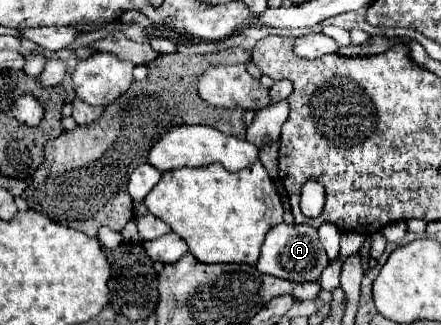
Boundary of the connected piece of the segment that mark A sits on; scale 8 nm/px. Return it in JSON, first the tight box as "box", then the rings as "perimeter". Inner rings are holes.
{"box":[256,223,328,283],"perimeter":[[[280,223],[270,229],[270,233],[264,239],[264,247],[260,251],[256,269],[260,273],[278,277],[278,279],[290,279],[294,283],[306,283],[306,281],[318,281],[320,273],[324,271],[328,263],[328,255],[318,239],[318,233],[310,225],[288,225]]]}

